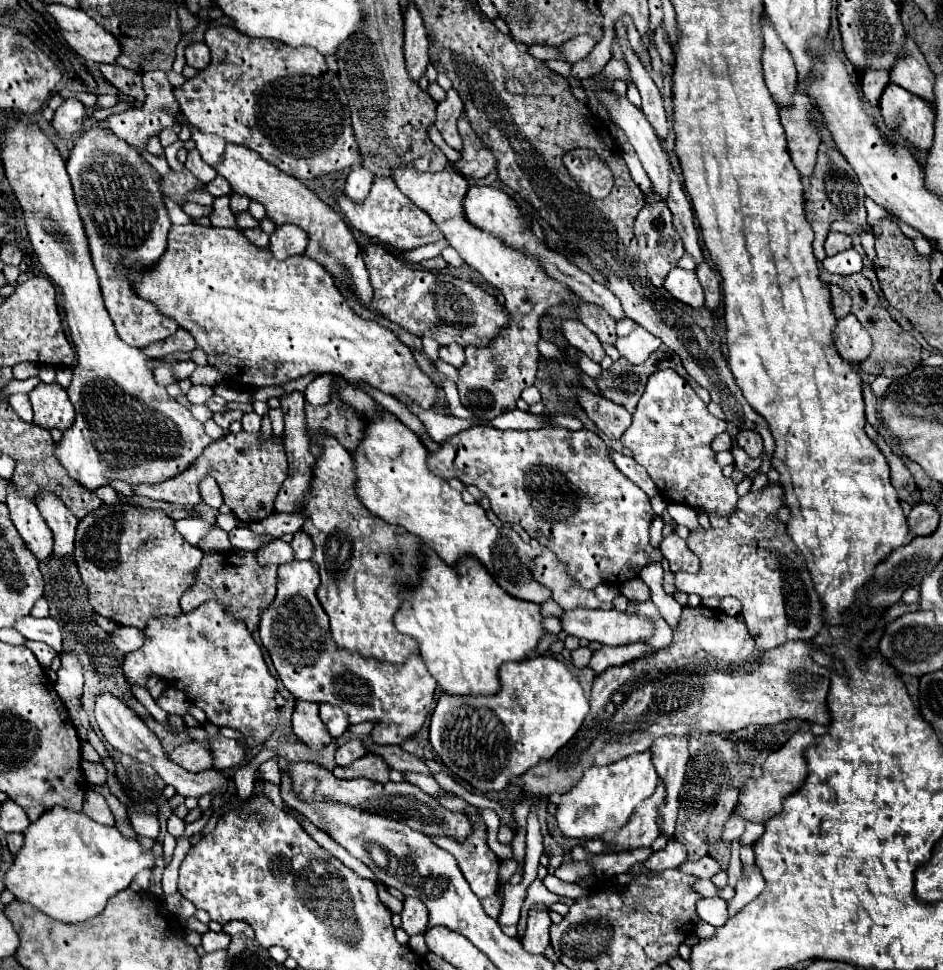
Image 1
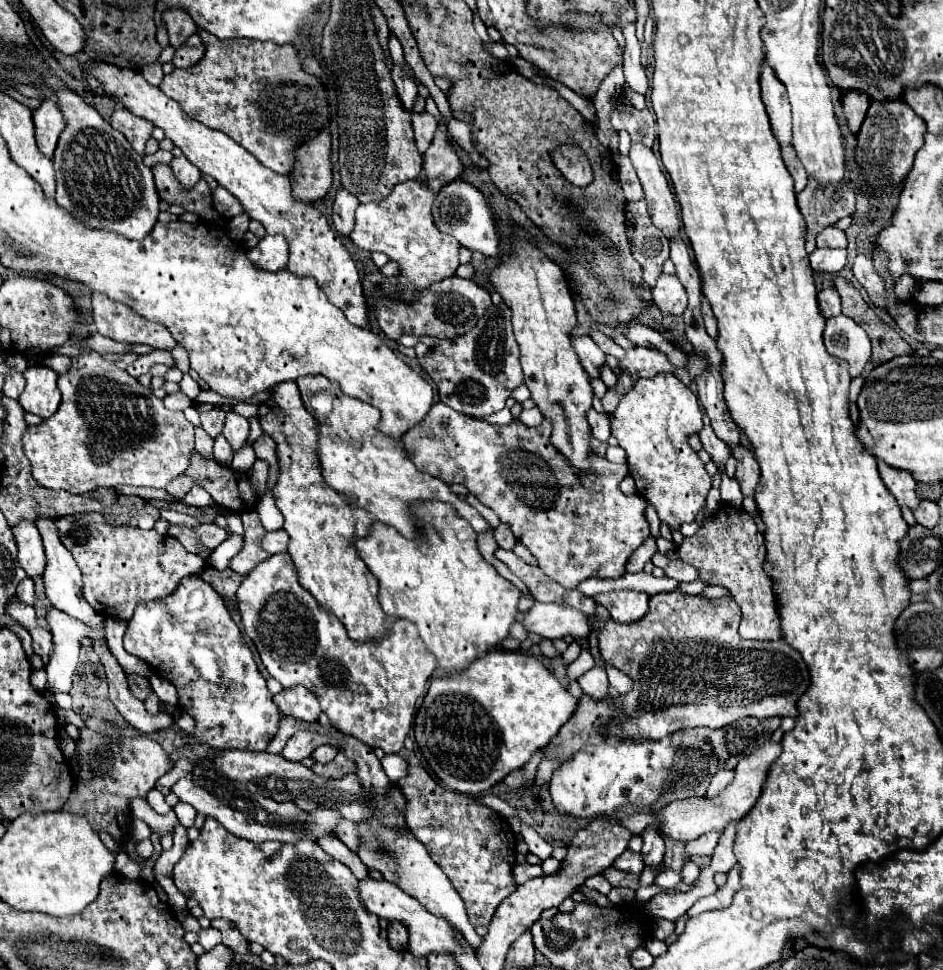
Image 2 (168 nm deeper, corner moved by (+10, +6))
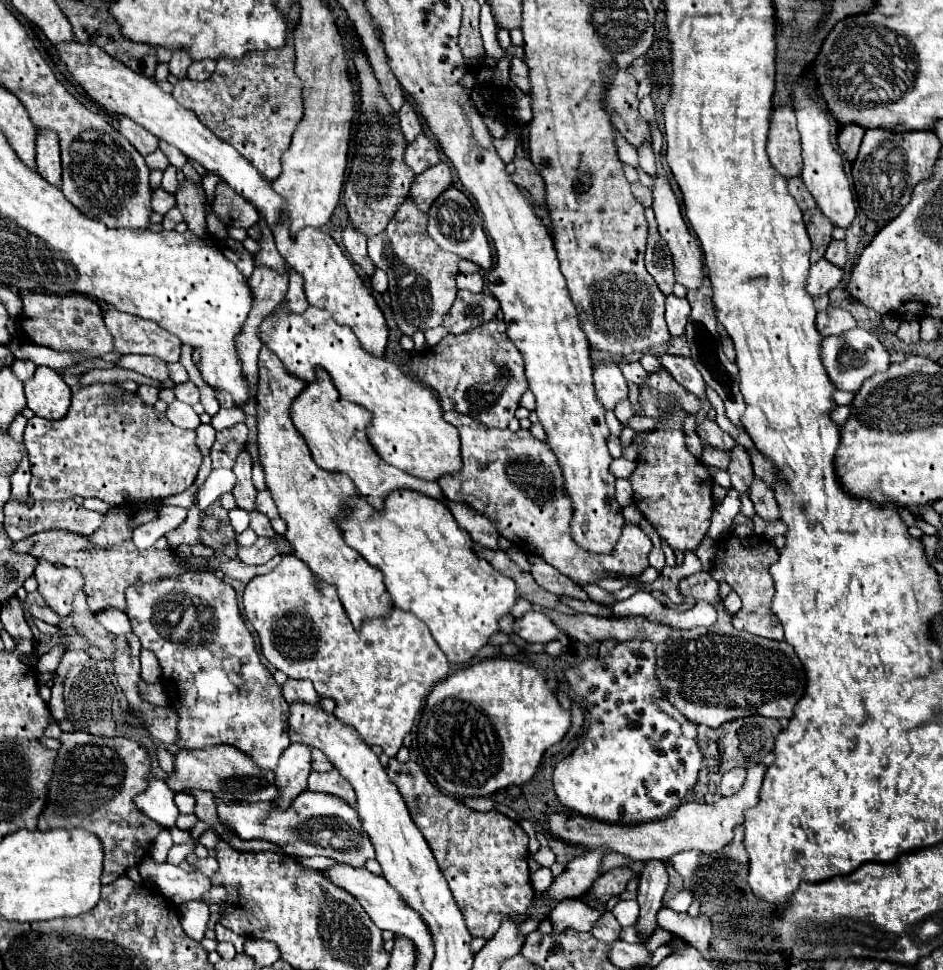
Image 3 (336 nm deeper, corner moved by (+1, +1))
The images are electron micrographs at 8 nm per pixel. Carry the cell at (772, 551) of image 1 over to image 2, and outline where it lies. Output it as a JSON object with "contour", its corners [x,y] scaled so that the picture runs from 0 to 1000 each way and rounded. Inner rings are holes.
{"contour":[[[766,522],[755,534],[732,555],[725,555],[719,563],[721,575],[740,586],[742,598],[751,602],[764,602],[776,610],[776,616],[787,627],[785,656],[793,660],[825,660],[829,658],[825,645],[823,614],[819,610],[819,598],[808,586],[812,565],[810,553],[804,548],[800,534],[785,524]]]}

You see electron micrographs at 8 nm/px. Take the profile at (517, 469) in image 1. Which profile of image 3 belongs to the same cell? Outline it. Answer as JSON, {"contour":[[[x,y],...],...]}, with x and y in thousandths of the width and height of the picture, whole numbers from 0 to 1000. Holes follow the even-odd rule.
{"contour":[[[470,424],[470,432],[474,436],[483,438],[489,448],[489,484],[485,488],[474,488],[463,494],[463,498],[470,504],[474,514],[495,519],[502,525],[506,525],[508,529],[519,531],[536,556],[548,554],[552,560],[557,560],[561,570],[576,574],[582,582],[586,582],[591,589],[595,589],[597,593],[601,593],[606,599],[610,599],[614,603],[633,601],[633,599],[637,599],[642,595],[650,595],[650,593],[663,593],[663,595],[678,593],[688,582],[686,574],[688,574],[688,568],[692,566],[692,560],[678,545],[678,541],[669,539],[669,537],[661,541],[659,554],[652,560],[650,570],[642,570],[642,572],[627,570],[610,560],[610,556],[606,554],[608,519],[599,504],[597,486],[595,486],[591,471],[584,465],[580,455],[572,455],[569,451],[565,451],[565,446],[561,442],[550,442],[546,446],[540,442],[519,442],[512,436],[508,436],[506,432],[502,432],[497,428],[489,428],[485,424]]]}

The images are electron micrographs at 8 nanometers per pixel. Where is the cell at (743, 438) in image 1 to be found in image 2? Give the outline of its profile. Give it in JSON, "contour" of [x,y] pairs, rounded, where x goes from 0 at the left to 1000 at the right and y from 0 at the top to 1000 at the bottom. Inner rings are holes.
{"contour":[[[783,460],[776,470],[783,474],[783,480],[780,480],[780,495],[785,499],[785,505],[789,511],[800,511],[802,507],[802,501],[806,497],[806,480],[802,476],[802,472],[797,470],[795,462],[791,460]]]}

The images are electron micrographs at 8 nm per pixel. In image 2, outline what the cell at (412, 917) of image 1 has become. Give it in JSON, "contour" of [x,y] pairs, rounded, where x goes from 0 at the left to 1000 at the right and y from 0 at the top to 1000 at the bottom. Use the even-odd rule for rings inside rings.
{"contour":[[[416,951],[411,955],[411,971],[418,979],[428,979],[431,977],[433,963],[431,963],[431,957],[424,951]]]}

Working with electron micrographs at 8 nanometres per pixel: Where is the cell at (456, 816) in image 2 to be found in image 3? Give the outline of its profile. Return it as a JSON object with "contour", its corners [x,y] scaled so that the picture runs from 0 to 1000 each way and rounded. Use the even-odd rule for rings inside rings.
{"contour":[[[415,782],[410,797],[423,811],[440,851],[455,869],[493,945],[497,962],[502,966],[521,968],[538,941],[555,941],[555,937],[563,933],[563,925],[567,925],[559,894],[559,859],[529,836],[510,838],[497,834],[480,820],[470,818],[440,785],[423,787],[421,782]]]}

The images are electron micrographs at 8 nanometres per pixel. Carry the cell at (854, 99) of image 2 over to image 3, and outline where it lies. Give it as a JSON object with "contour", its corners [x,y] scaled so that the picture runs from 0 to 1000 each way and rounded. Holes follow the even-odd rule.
{"contour":[[[898,127],[892,137],[890,137],[890,152],[892,156],[896,158],[896,162],[900,166],[905,166],[911,158],[911,149],[915,145],[915,139],[917,139],[917,133],[911,131],[909,127]]]}

